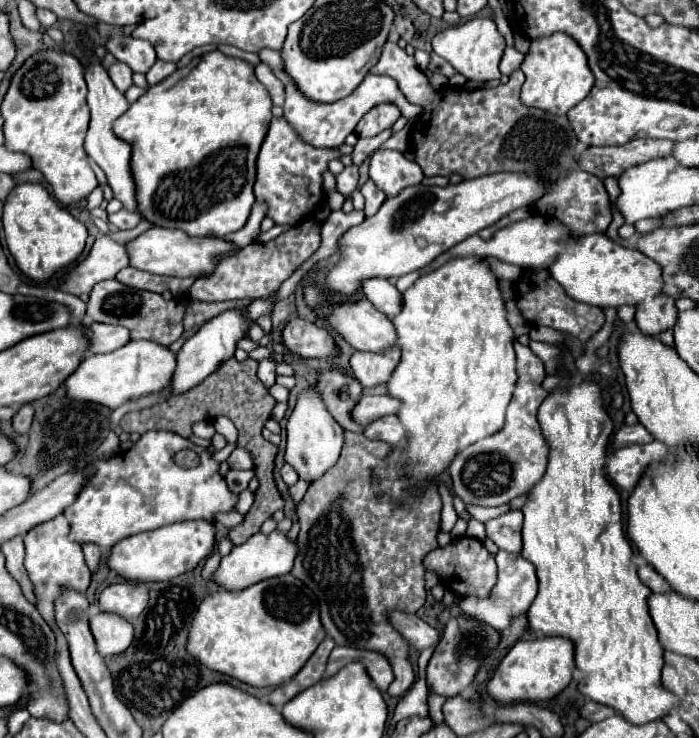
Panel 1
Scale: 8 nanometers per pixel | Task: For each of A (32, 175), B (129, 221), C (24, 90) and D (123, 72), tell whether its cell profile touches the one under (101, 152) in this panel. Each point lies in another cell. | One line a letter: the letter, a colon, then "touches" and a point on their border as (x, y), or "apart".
A: apart
B: touches (129, 209)
C: touches (89, 113)
D: touches (113, 82)

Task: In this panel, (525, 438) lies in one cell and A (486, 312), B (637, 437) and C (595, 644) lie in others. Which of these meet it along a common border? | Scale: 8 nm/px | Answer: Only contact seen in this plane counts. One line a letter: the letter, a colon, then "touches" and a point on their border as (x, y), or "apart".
A: touches (506, 407)
B: apart
C: touches (544, 442)

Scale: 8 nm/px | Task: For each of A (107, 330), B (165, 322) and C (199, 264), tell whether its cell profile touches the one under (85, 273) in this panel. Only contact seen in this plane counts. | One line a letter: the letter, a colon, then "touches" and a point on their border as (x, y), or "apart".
A: apart
B: touches (100, 281)
C: touches (128, 254)

